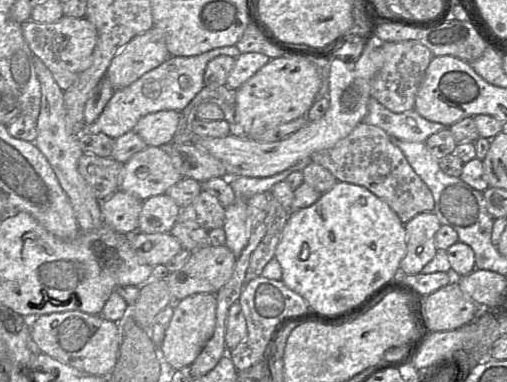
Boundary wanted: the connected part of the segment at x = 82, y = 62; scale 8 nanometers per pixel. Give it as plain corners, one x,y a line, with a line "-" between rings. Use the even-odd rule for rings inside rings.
63,16
53,23
28,20
22,24
22,32
34,55
51,71
63,92
72,86
90,65
98,37
95,26
86,17
71,16

